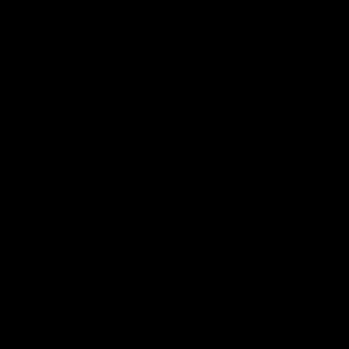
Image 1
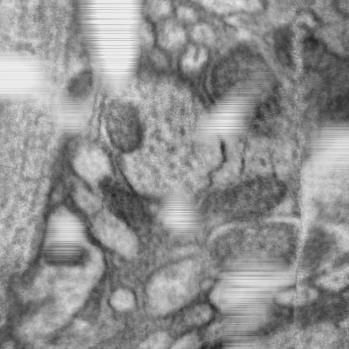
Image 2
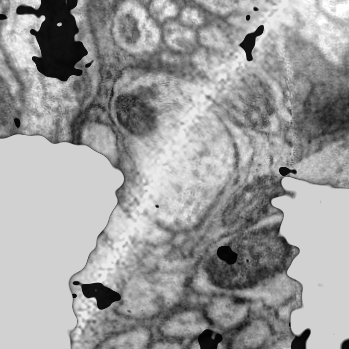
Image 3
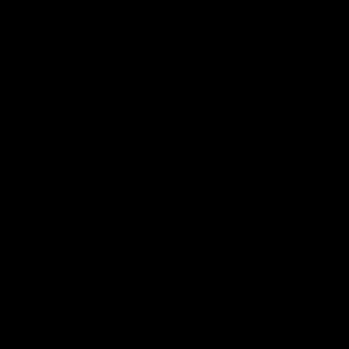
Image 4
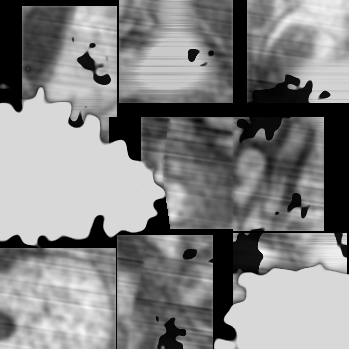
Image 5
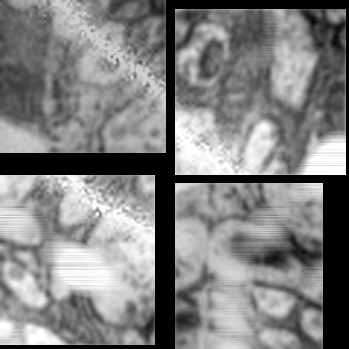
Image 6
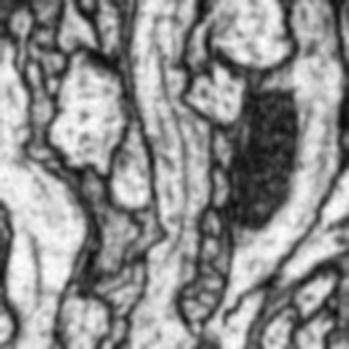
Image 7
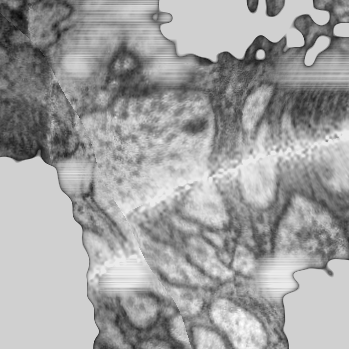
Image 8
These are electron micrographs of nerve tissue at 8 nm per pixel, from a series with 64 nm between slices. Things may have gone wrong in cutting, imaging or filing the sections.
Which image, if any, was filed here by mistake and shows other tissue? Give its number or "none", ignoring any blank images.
7

